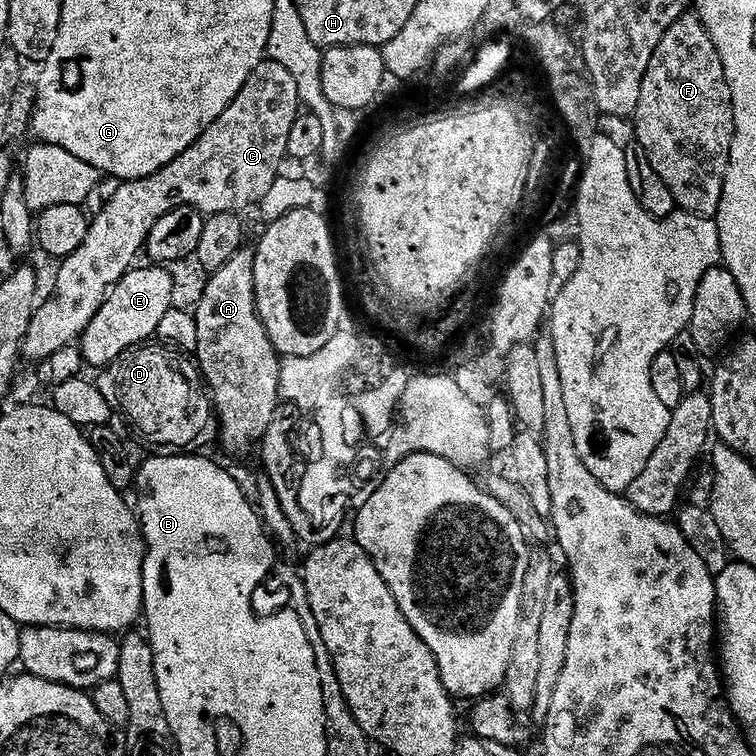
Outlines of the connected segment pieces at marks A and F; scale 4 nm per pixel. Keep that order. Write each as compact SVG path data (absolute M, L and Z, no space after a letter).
M245 246L222 266L222 270L211 273L207 277L208 285L194 307L196 325L198 326L198 346L194 353L195 363L204 375L204 383L210 389L210 404L220 422L219 447L228 452L237 452L244 456L255 449L264 439L266 430L270 430L270 422L274 422L274 414L280 407L280 361L275 346L266 334L266 326L256 309L254 294L254 258L255 251Z
M699 15L678 18L658 42L646 78L642 78L634 123L635 143L646 150L658 178L670 186L677 209L715 217L722 202L736 123L722 58Z

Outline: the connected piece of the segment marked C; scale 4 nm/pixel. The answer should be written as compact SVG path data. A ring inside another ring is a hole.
M264 59L261 64L246 78L246 86L222 110L222 114L211 126L205 128L204 133L174 162L162 166L154 174L141 180L126 180L119 185L120 189L104 204L104 209L97 216L91 217L86 239L82 246L74 250L74 254L63 257L61 270L58 275L58 284L48 301L41 303L32 313L32 321L22 345L22 356L25 361L41 362L56 354L63 347L70 347L84 335L86 326L98 314L102 302L106 302L108 293L124 275L131 272L137 263L136 255L145 251L150 230L154 230L154 222L162 218L162 214L170 214L178 206L197 208L208 216L219 212L241 213L244 206L250 203L259 203L269 193L270 186L282 175L284 160L288 156L290 130L294 122L302 115L302 105L298 98L298 85L278 62Z

